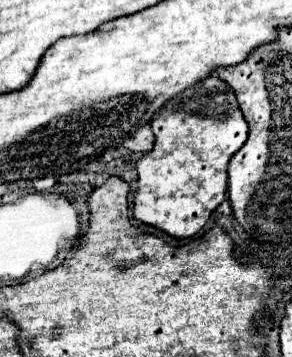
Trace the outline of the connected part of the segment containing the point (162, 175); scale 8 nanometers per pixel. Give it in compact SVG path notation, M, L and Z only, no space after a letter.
M212 73L194 87L194 95L168 101L160 109L158 117L152 119L150 127L156 141L154 149L136 163L138 187L134 195L134 219L164 231L174 239L192 237L206 225L212 211L226 199L228 161L246 143L248 123L238 107L232 87L228 87L216 73Z

